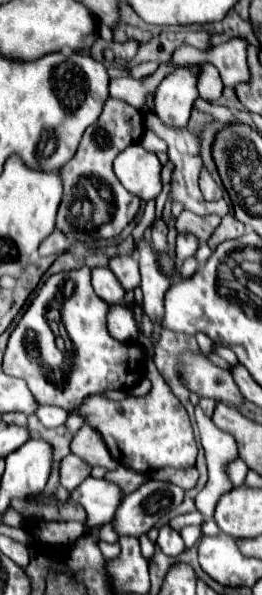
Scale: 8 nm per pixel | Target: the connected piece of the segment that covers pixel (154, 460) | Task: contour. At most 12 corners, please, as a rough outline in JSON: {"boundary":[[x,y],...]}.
{"boundary":[[154,362],[152,390],[78,414],[110,456],[140,474],[196,464],[188,412]]}

